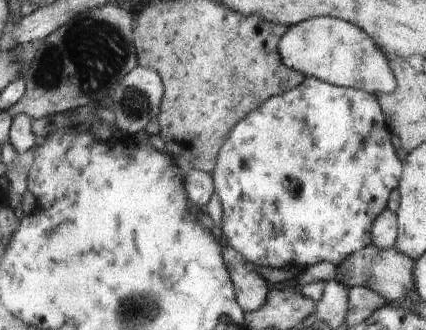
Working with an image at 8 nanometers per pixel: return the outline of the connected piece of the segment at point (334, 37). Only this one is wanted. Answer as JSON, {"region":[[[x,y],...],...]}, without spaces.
{"region":[[[330,16],[311,17],[303,23],[289,26],[279,44],[282,60],[297,72],[315,77],[323,82],[389,94],[398,86],[394,72],[389,68],[383,50],[371,40],[371,36],[350,21]]]}

